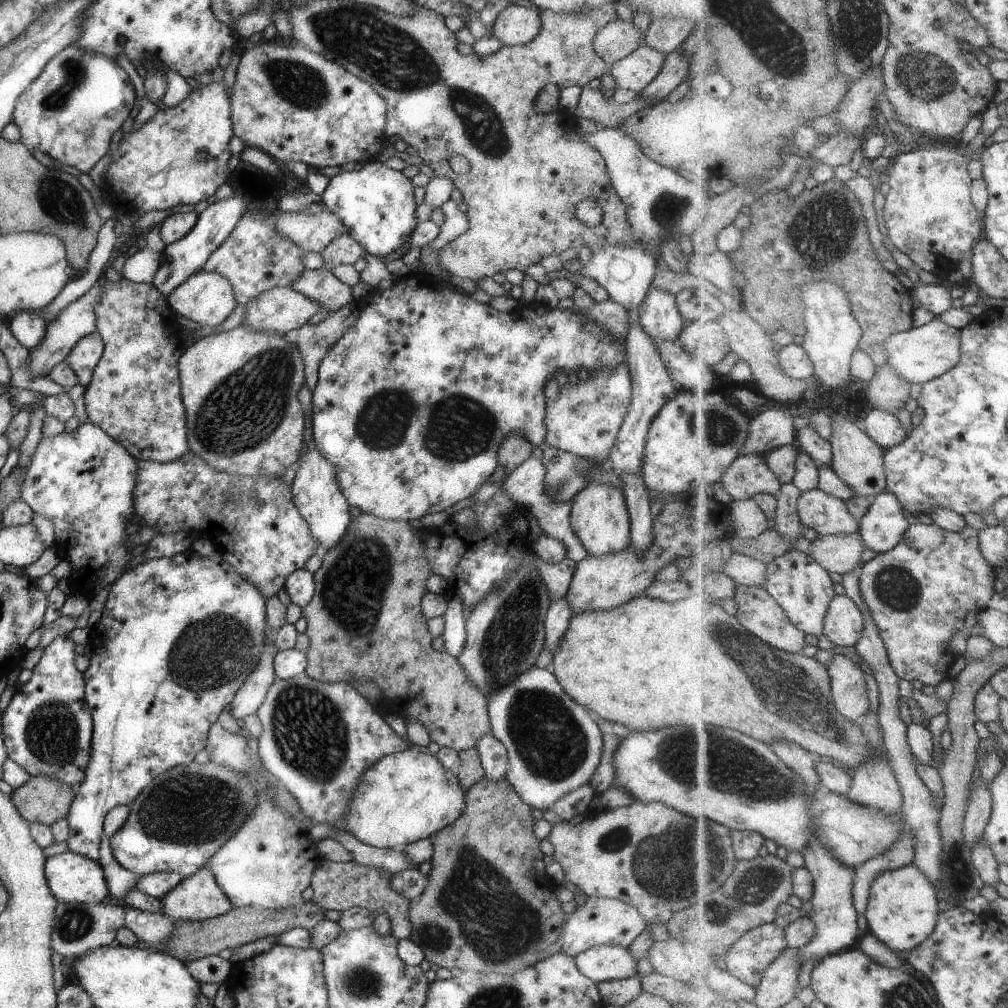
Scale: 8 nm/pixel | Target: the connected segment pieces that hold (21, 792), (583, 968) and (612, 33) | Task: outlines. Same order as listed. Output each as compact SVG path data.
M33 775L20 787L12 789L9 800L28 823L43 823L50 827L59 817L67 816L74 793L73 786Z
M593 945L573 958L579 974L590 978L595 984L626 979L636 973L636 958L622 946Z
M615 17L594 34L592 45L609 68L616 60L641 46L642 36L643 33L635 28L631 19Z

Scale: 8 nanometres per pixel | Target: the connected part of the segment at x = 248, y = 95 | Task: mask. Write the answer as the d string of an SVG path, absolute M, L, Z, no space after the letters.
M273 40L265 42L257 42L247 45L247 50L242 51L238 65L235 71L235 81L233 82L231 96L228 98L230 104L230 119L232 122L232 134L241 140L242 144L249 147L255 147L259 151L268 154L271 158L275 158L278 163L283 165L286 162L303 162L311 170L317 170L323 166L339 166L346 165L347 162L366 163L371 160L377 160L379 152L384 148L386 137L384 134L384 124L386 121L386 102L373 90L373 87L360 78L353 76L347 72L339 64L328 61L322 56L316 55L314 52L306 50L298 44L290 44L282 46L275 44Z

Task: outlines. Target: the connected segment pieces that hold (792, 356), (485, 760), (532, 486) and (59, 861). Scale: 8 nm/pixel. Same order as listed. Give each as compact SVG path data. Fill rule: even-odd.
M791 343L778 352L780 365L788 377L808 381L816 378L814 362L802 345Z
M490 732L485 733L476 746L483 768L483 777L489 777L496 781L505 777L507 766L506 748Z
M533 457L527 458L519 466L515 467L500 483L501 492L510 498L515 505L530 512L536 519L541 529L549 536L560 542L565 549L565 557L578 563L588 552L584 550L582 544L577 540L570 527L570 504L573 499L563 503L551 503L544 493L543 475L544 464L541 460Z
M71 851L54 854L45 859L43 874L47 888L59 903L98 903L107 896L105 878L97 861L73 854Z

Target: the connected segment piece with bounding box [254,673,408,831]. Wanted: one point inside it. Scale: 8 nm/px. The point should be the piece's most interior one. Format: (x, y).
(317, 738)

